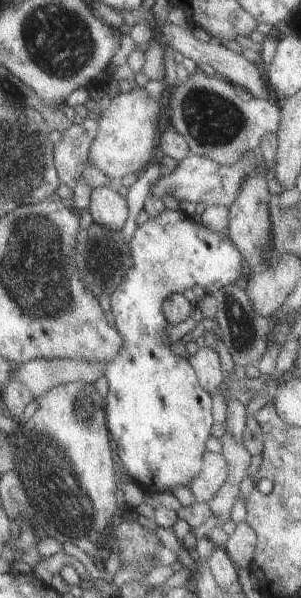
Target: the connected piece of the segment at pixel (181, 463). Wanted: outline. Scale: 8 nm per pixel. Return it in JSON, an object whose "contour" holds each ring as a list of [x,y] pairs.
{"contour":[[[182,207],[180,210],[171,210],[166,208],[164,212],[157,216],[151,216],[148,222],[138,227],[132,240],[129,244],[130,258],[132,258],[132,270],[126,274],[122,284],[118,286],[118,290],[114,292],[111,300],[111,312],[115,315],[117,327],[123,332],[124,339],[127,340],[127,349],[114,362],[106,365],[106,377],[109,379],[109,385],[112,390],[108,394],[108,426],[111,428],[112,437],[118,442],[118,453],[123,461],[126,470],[132,475],[132,478],[142,486],[142,490],[148,494],[156,494],[156,492],[168,492],[175,488],[190,486],[192,480],[202,472],[204,469],[204,458],[208,450],[208,442],[213,438],[212,428],[217,424],[214,418],[214,396],[204,389],[203,383],[199,380],[199,372],[192,366],[190,359],[184,359],[178,356],[172,350],[172,340],[168,338],[168,328],[171,322],[164,314],[164,302],[172,296],[196,288],[196,286],[203,286],[208,295],[215,295],[226,286],[236,283],[245,283],[246,277],[244,272],[244,259],[245,256],[240,250],[239,246],[234,242],[228,234],[218,234],[216,230],[211,230],[202,224],[198,224],[191,216],[190,207]]]}

